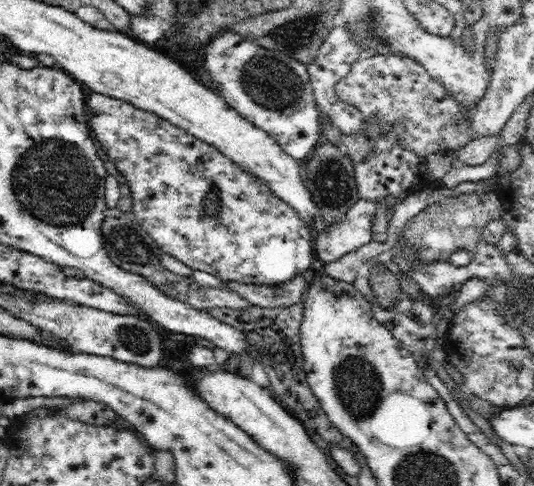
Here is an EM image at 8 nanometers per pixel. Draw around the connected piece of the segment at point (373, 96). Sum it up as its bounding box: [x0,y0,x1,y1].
[334,53,474,158]

